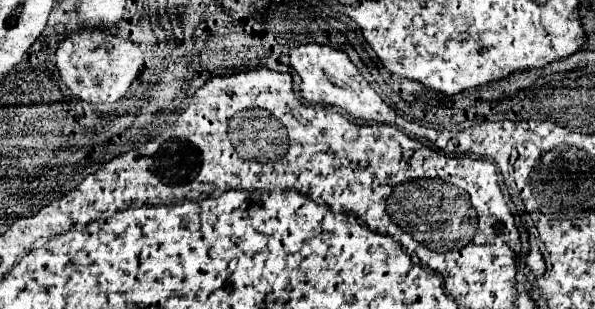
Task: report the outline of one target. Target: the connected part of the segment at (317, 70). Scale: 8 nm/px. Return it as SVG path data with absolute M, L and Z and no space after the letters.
M300 44L290 50L290 66L298 72L302 78L300 94L310 104L328 104L328 106L340 106L350 116L390 124L390 108L380 100L380 96L368 86L364 76L354 68L350 58L344 52L332 50L328 44Z

